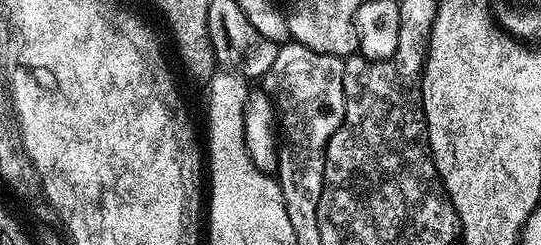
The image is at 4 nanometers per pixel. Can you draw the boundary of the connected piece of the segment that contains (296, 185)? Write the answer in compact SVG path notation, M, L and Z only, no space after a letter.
M289 41L278 50L271 80L277 86L275 111L279 116L279 174L285 206L310 209L316 204L323 180L323 153L345 120L343 59L340 55L315 53L303 44Z

